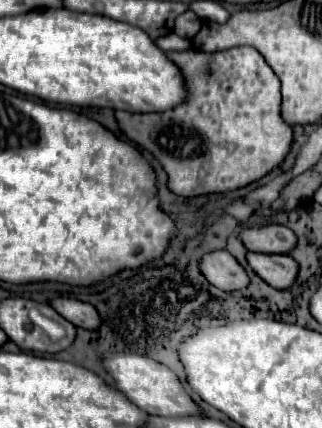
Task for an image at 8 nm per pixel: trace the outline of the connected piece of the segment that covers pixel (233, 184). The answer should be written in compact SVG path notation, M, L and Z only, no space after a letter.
M238 46L238 48L230 48L230 50L222 50L216 54L202 54L198 50L182 50L182 52L166 52L168 58L180 68L182 78L184 78L184 86L186 86L186 100L180 102L178 106L166 110L166 112L146 112L146 114L136 114L136 112L124 112L118 110L116 112L116 120L120 130L124 132L124 136L128 136L128 140L132 140L136 146L144 148L146 152L150 152L160 166L166 170L168 174L168 188L170 192L178 194L178 196L198 196L198 194L210 194L210 192L228 192L228 190L236 190L240 186L246 186L258 178L262 178L266 172L270 172L274 166L278 166L292 142L292 128L282 120L280 116L280 80L278 76L272 72L272 68L266 64L266 60L260 56L260 52L252 46Z

